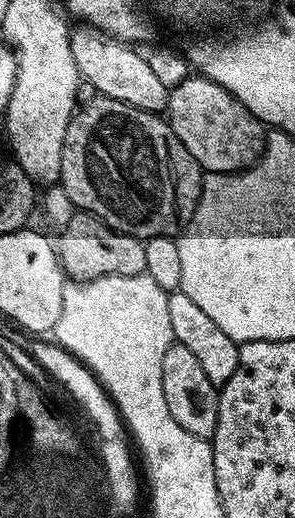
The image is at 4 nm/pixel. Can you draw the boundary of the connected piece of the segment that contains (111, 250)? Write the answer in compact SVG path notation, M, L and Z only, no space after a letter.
M82 211L72 212L71 218L67 220L66 225L62 226L61 233L63 235L60 237L59 241L57 239L57 252L59 254L59 263L63 267L63 272L66 274L71 281L92 281L93 279L101 279L102 277L112 277L113 275L137 275L138 273L146 273L147 268L145 267L145 247L143 246L143 241L137 237L130 237L124 233L118 233L115 229L110 229L104 221L98 221L93 214L84 213Z

